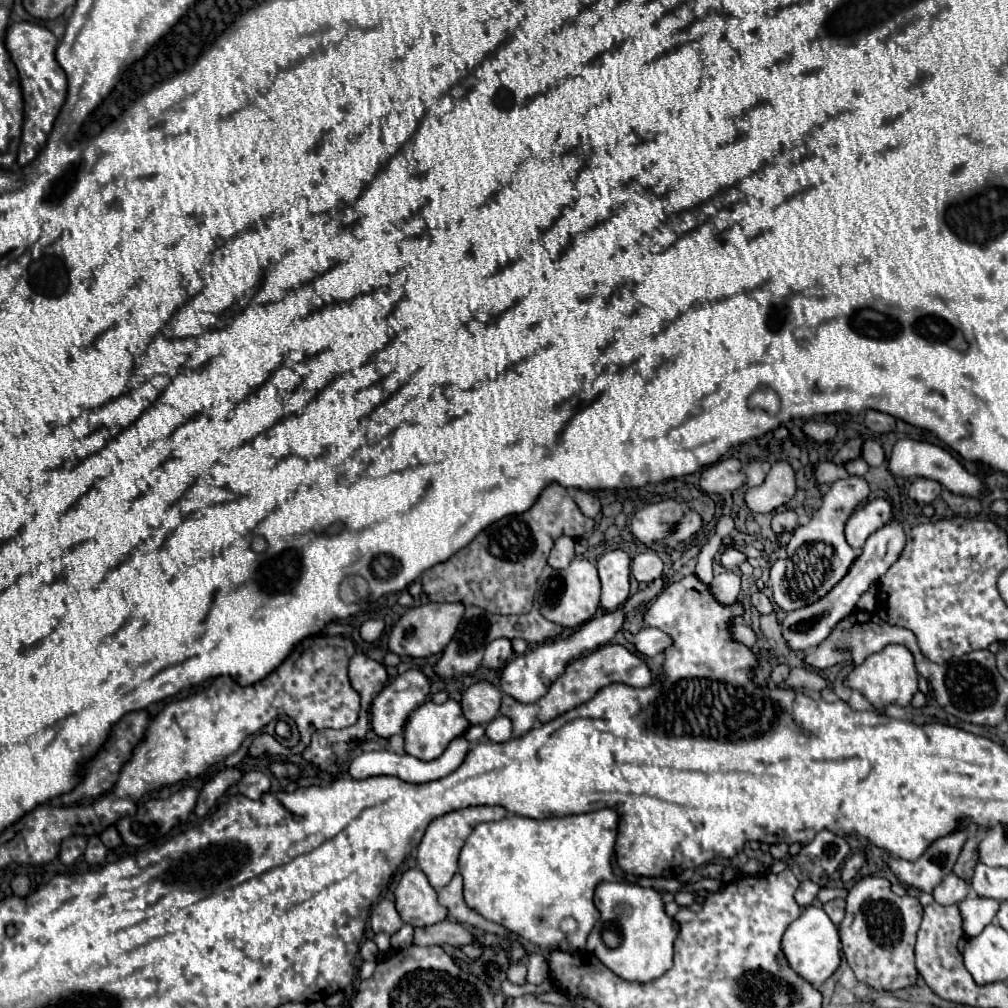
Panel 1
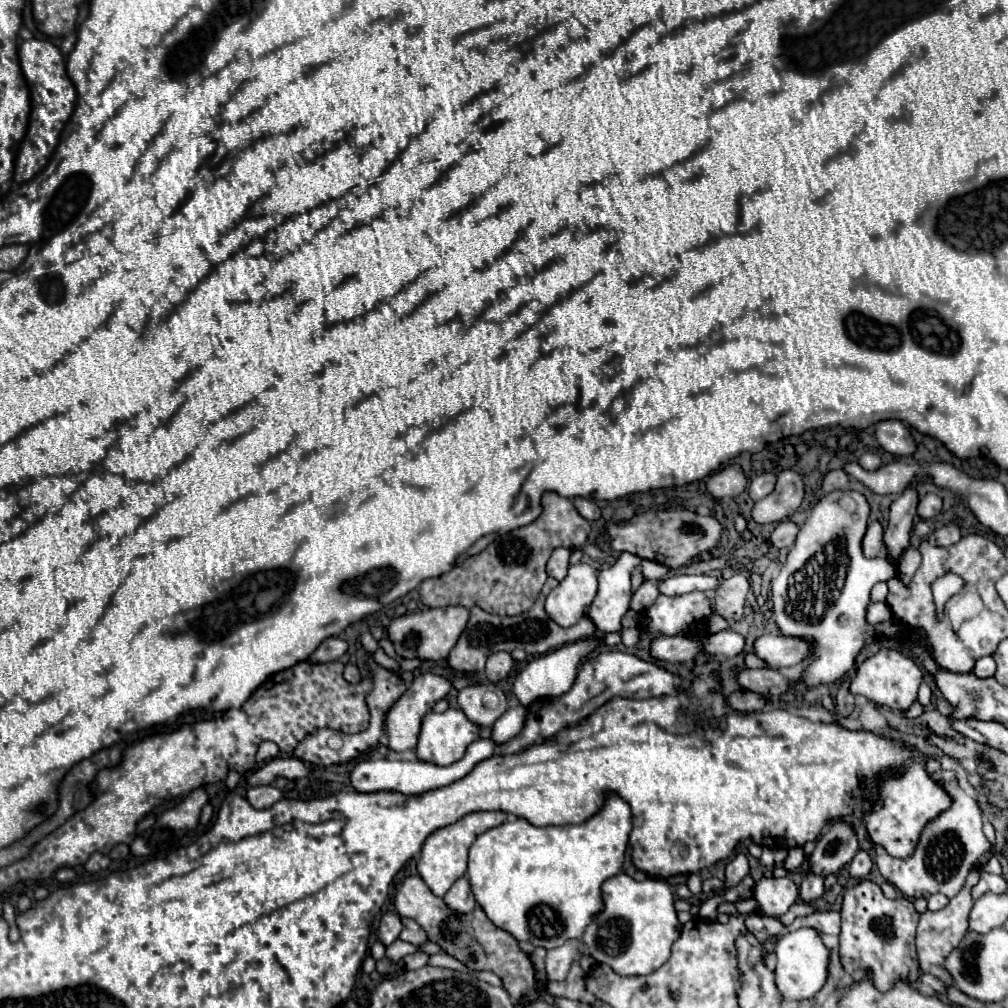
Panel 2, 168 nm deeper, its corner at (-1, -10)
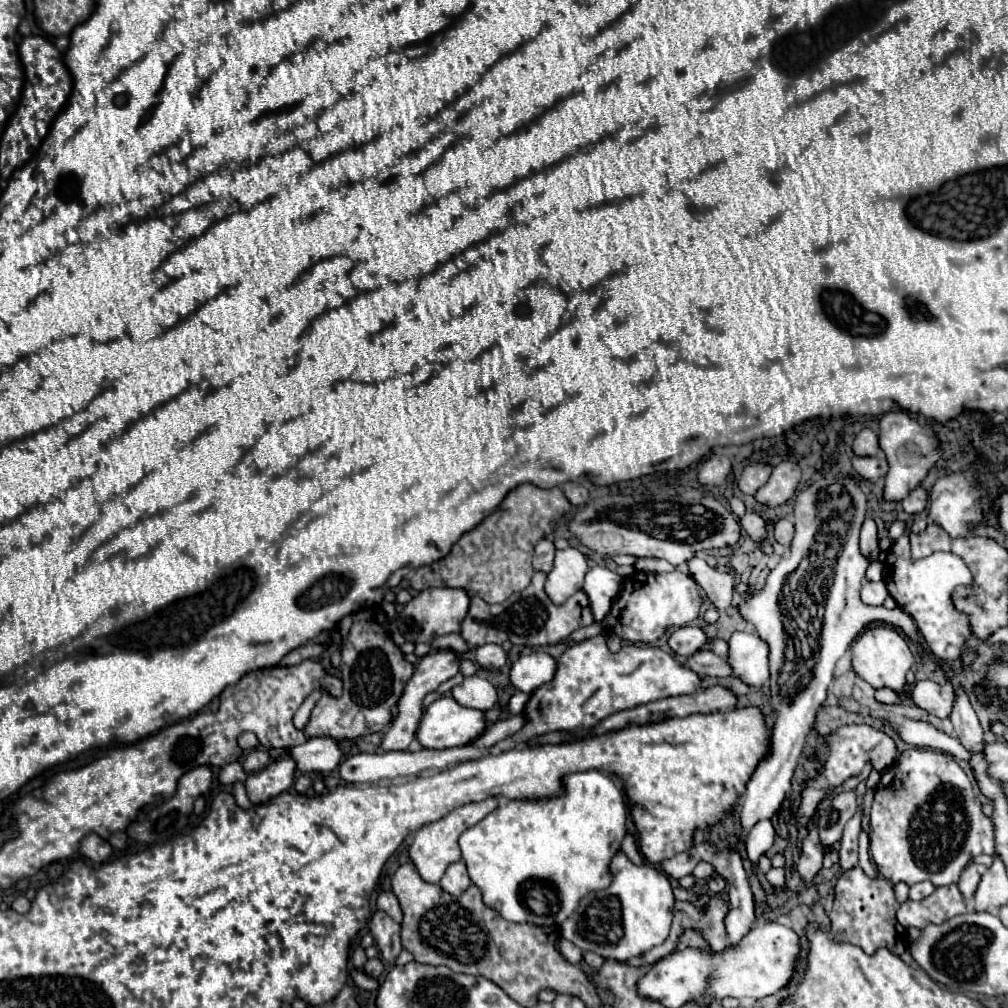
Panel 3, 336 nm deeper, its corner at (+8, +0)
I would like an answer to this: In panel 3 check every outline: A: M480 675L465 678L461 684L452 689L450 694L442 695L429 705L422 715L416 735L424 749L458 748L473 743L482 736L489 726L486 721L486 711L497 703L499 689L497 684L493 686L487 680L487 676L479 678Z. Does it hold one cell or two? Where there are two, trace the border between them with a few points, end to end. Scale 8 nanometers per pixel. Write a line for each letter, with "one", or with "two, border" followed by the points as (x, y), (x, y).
A: two, border (450, 693), (462, 705), (485, 711)

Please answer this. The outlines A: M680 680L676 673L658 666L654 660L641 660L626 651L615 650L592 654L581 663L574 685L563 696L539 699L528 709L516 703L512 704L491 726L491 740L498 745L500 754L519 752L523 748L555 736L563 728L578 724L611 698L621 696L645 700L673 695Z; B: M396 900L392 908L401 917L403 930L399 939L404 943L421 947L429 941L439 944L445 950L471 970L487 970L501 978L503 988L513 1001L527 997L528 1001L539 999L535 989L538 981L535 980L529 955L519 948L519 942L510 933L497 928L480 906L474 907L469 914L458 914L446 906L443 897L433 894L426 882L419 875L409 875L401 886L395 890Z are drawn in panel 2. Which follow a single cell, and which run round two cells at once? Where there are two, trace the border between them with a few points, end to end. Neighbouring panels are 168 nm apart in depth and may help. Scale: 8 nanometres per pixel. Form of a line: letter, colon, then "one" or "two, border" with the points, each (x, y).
A: two, border (527, 709), (524, 713), (523, 726), (513, 738), (504, 742), (499, 747)
B: two, border (401, 917), (413, 919), (423, 929), (429, 940)

